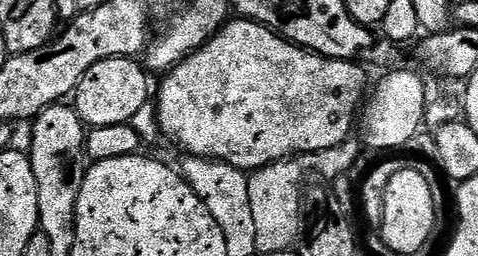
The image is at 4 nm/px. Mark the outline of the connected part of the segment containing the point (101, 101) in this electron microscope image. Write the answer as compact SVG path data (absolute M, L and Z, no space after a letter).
M128 56L95 62L95 66L91 66L87 74L83 74L75 90L75 107L78 116L90 129L129 124L139 108L150 103L151 88L149 92L148 78L150 79L146 69L136 59Z

